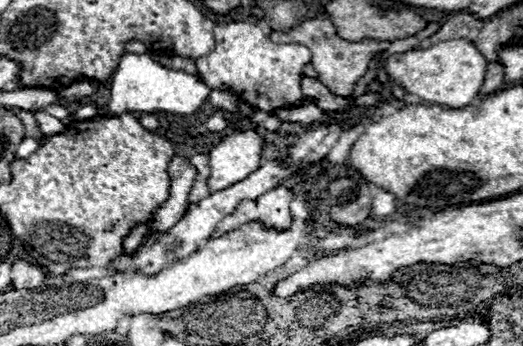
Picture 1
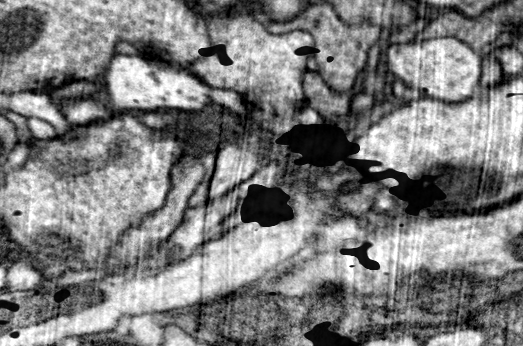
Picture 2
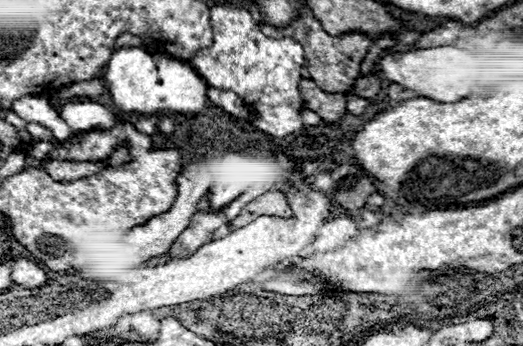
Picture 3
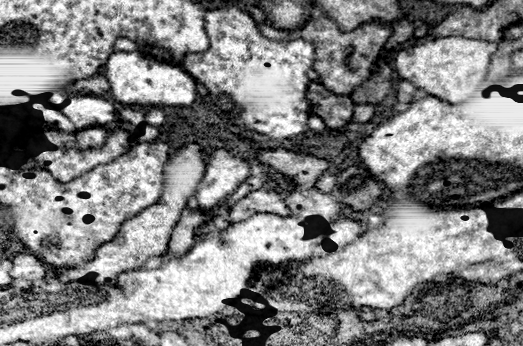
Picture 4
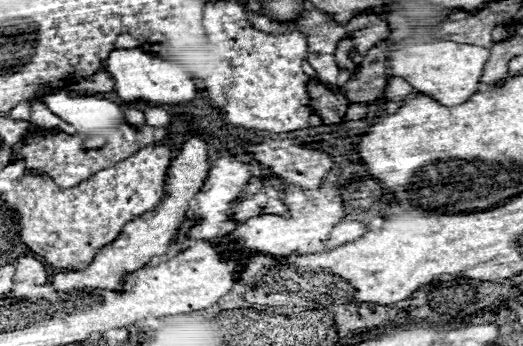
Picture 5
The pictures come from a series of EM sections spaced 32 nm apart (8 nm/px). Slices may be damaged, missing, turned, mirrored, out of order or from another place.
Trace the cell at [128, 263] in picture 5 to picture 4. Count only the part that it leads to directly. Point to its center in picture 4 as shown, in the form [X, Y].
[148, 234]

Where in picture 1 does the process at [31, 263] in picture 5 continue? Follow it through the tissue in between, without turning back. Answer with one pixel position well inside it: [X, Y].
[24, 276]

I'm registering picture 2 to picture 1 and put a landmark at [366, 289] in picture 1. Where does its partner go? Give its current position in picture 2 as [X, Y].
[373, 289]

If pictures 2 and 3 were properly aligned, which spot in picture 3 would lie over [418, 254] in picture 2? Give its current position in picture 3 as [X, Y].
[416, 248]

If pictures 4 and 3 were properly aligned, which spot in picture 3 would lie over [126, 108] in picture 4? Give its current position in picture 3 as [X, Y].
[130, 114]

